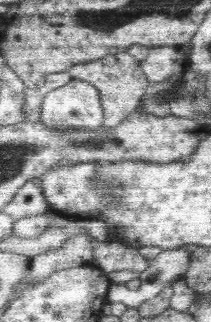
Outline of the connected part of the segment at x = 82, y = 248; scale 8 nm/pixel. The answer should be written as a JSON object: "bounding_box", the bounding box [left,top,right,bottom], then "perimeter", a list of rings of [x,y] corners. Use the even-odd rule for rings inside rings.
{"bounding_box":[25,232,94,284],"perimeter":[[[77,232],[61,247],[31,258],[31,267],[25,280],[31,284],[42,282],[56,270],[66,270],[66,268],[93,263],[93,256],[94,252],[88,236]]]}

